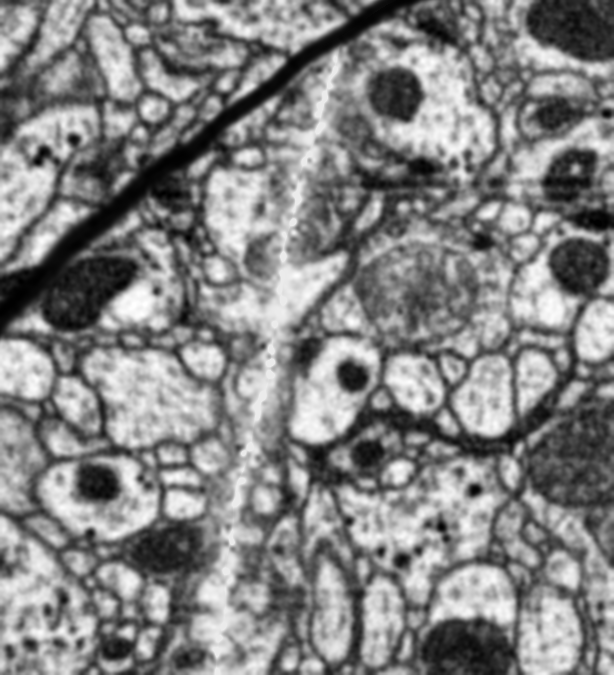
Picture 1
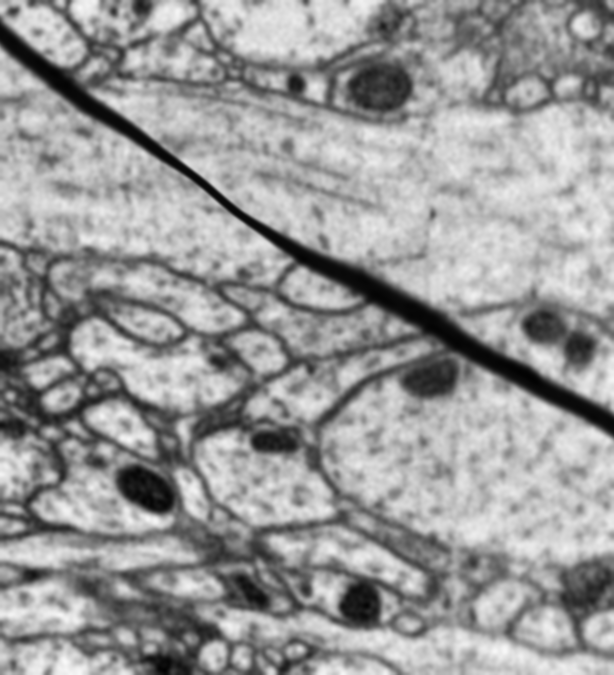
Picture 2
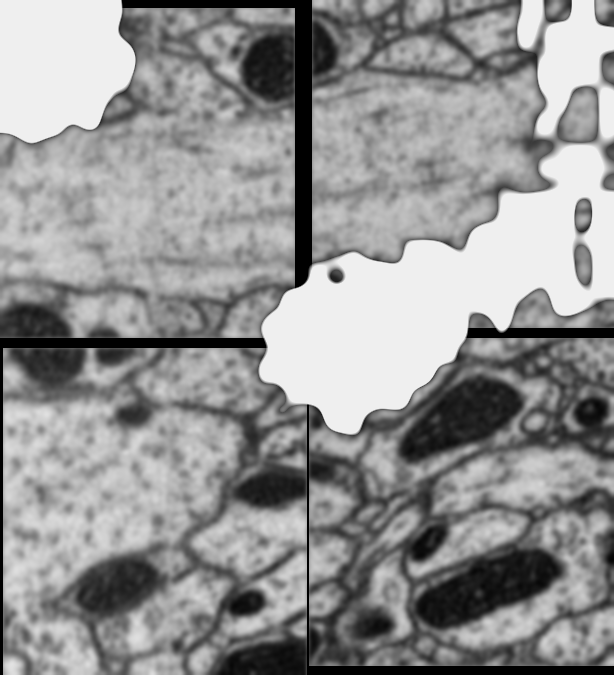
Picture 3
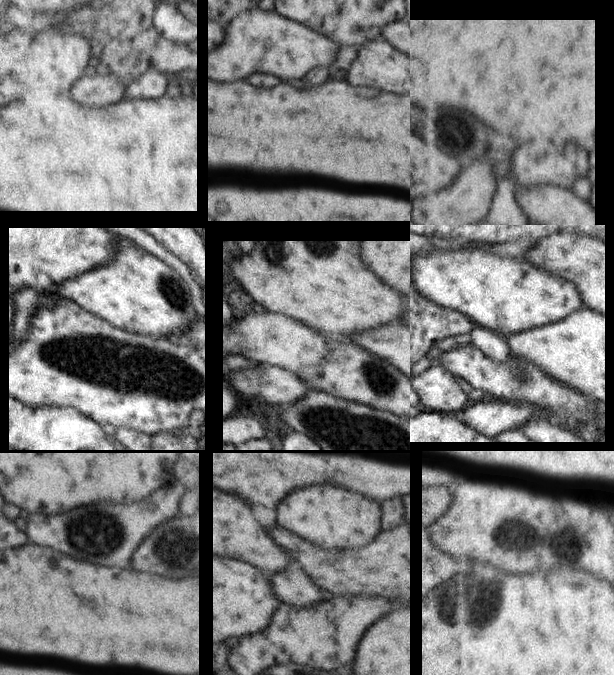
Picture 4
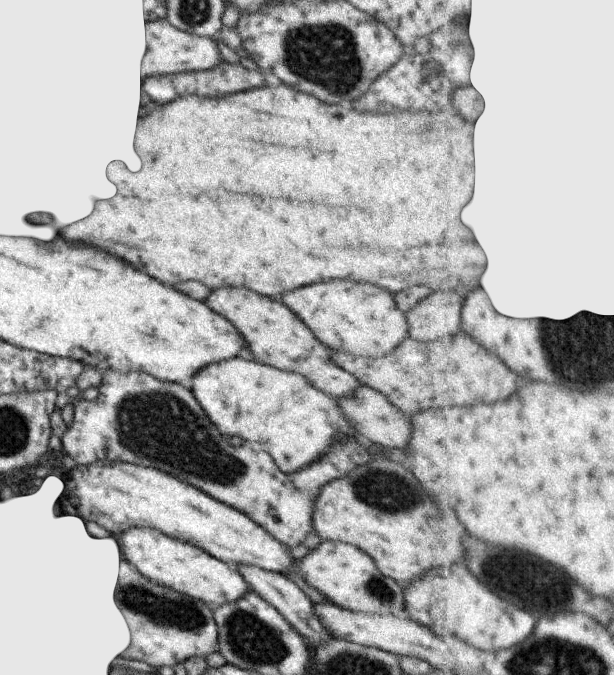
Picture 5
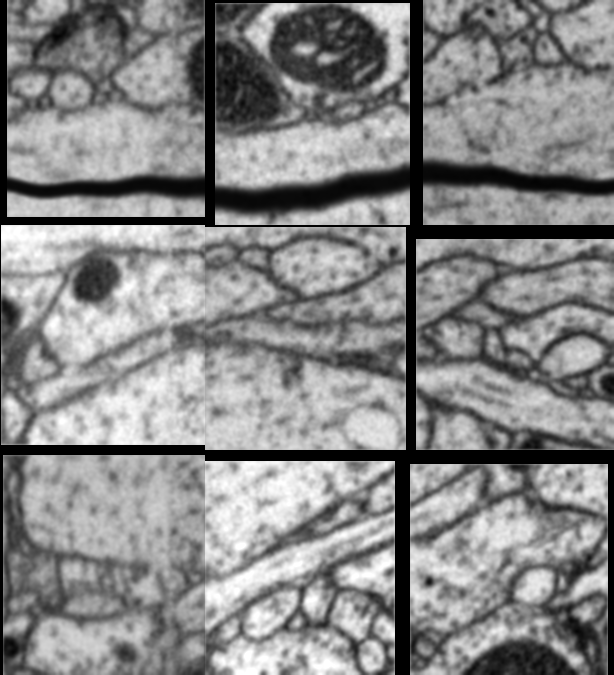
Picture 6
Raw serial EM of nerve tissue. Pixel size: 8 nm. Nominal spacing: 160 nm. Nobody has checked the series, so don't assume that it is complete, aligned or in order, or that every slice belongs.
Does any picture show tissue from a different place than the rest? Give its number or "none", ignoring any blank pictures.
1

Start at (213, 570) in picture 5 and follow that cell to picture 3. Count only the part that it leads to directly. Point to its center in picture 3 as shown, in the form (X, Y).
(442, 543)

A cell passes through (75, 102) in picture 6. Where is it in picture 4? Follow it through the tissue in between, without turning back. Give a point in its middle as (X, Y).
(100, 90)

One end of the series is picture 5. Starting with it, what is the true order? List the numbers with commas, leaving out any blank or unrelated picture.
5, 3, 4, 2, 6

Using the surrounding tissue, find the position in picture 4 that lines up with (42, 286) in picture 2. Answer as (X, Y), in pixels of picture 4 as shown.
(435, 273)

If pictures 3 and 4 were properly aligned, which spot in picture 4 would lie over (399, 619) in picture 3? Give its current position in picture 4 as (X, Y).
(235, 411)

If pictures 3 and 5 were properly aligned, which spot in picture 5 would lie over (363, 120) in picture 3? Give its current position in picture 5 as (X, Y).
(255, 130)

